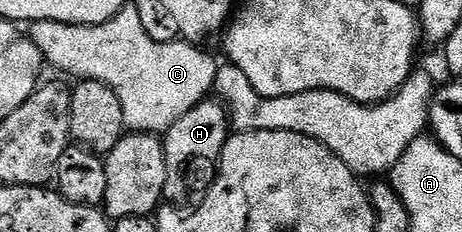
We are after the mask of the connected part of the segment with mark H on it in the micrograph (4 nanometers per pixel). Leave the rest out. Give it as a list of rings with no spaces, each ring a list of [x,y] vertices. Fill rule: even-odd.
[[[207,97],[206,101],[196,104],[192,112],[184,112],[172,128],[168,128],[162,138],[164,160],[166,161],[166,179],[164,180],[163,199],[168,203],[182,202],[186,198],[186,173],[197,162],[217,163],[222,156],[224,144],[229,140],[232,131],[230,116],[225,106],[217,97]]]

